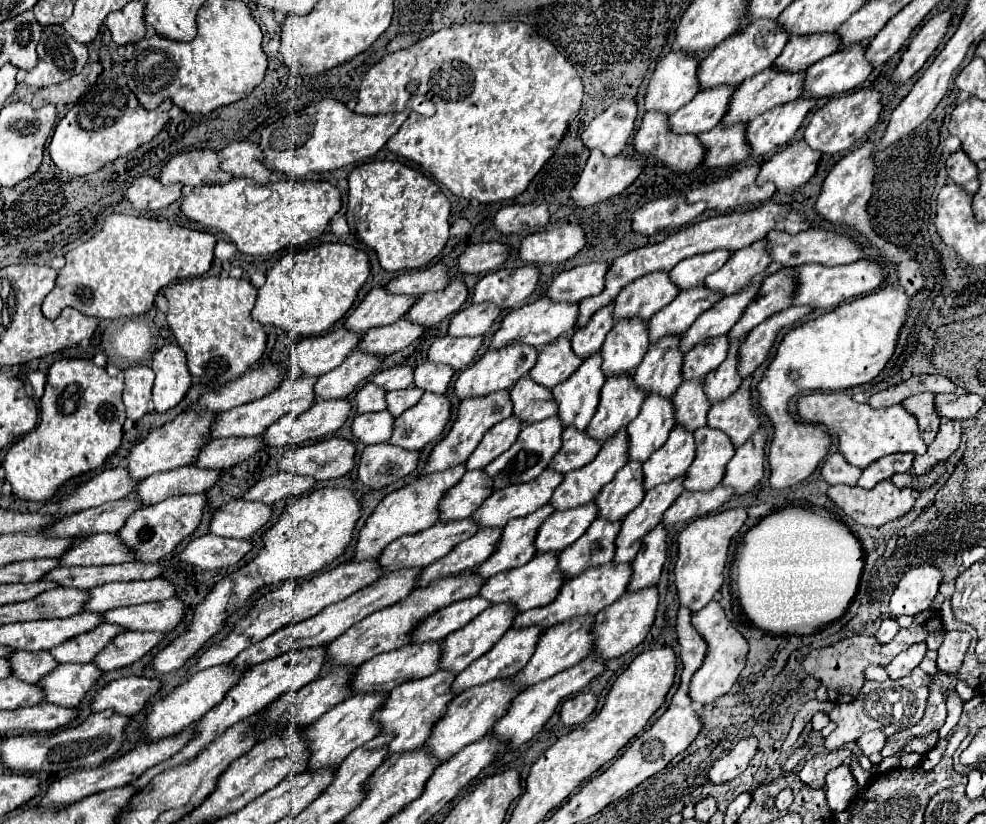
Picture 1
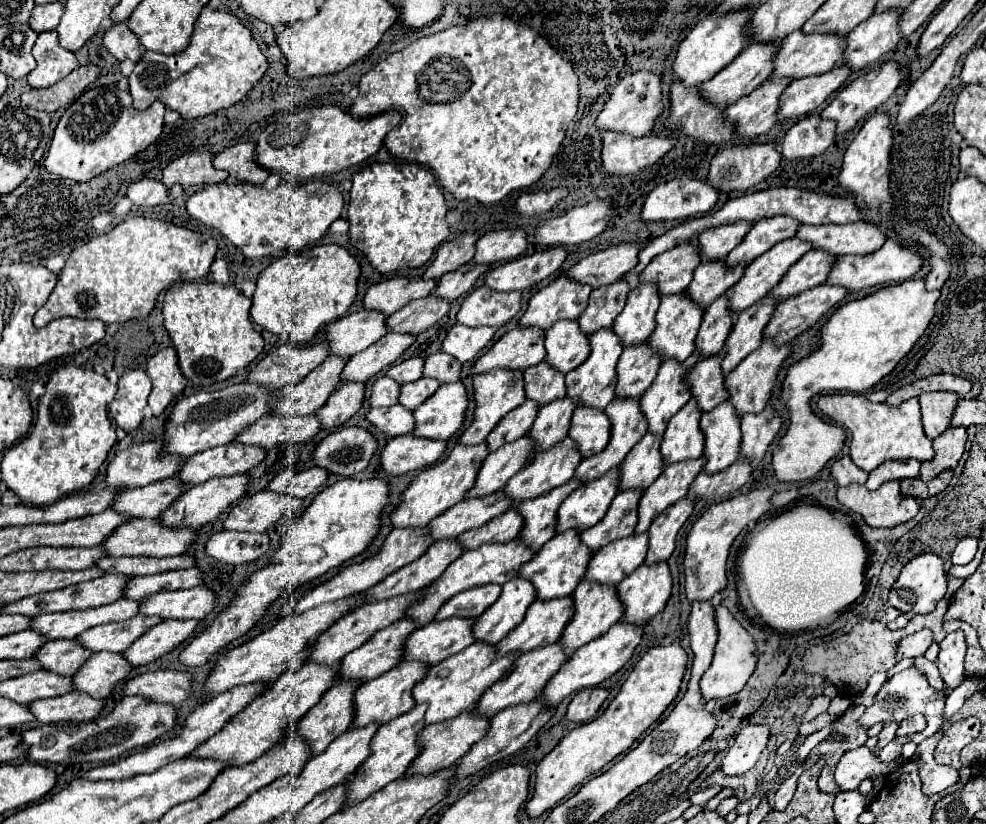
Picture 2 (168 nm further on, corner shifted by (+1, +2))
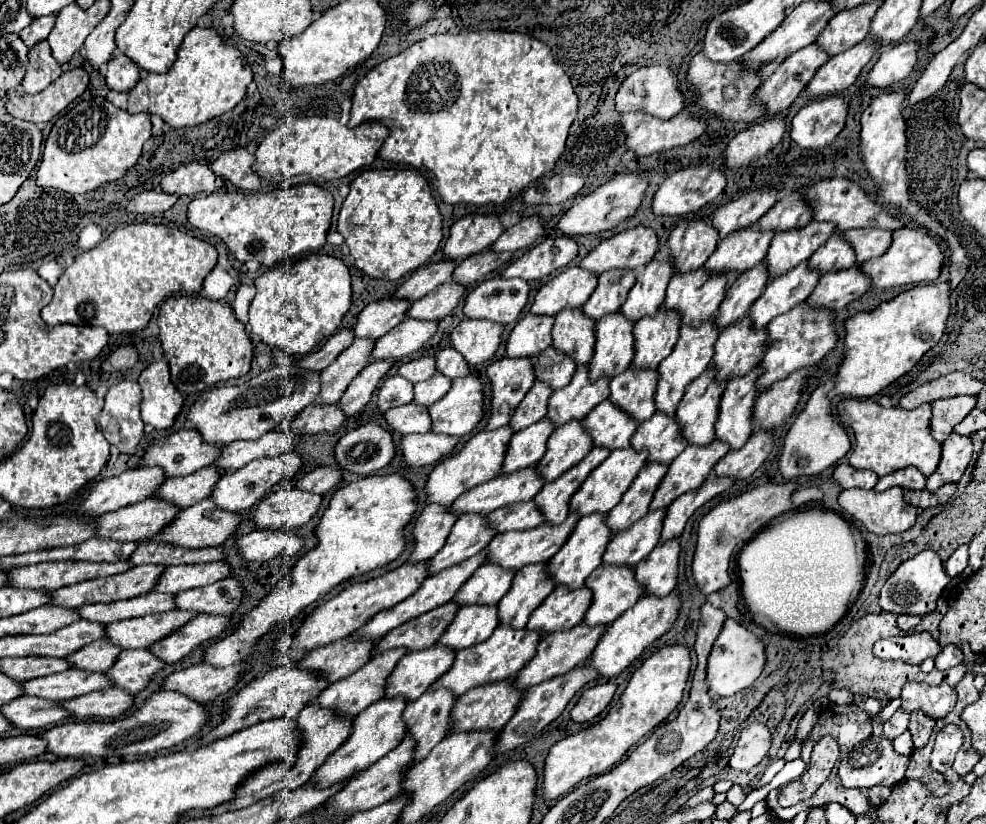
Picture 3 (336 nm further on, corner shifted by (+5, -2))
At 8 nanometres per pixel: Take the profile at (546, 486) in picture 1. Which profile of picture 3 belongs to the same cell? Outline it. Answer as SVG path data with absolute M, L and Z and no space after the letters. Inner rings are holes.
M581 421L569 423L551 433L547 451L541 461L537 461L535 471L543 479L543 483L551 483L571 467L581 463L591 449L593 443L589 443L589 435L581 431Z

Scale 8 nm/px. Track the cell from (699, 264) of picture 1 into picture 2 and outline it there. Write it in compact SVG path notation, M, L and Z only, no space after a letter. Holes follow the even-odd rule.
M729 223L729 227L717 227L717 231L705 231L699 239L699 249L705 259L723 261L737 243L747 235L749 223Z

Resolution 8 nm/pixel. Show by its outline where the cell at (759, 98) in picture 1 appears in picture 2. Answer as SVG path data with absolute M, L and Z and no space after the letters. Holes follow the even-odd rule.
M797 29L793 33L789 33L779 47L779 53L775 57L775 71L769 79L783 79L783 77L791 77L791 79L801 79L801 77L809 77L809 75L821 75L827 73L829 67L835 67L837 63L841 63L845 53L845 35L805 35L805 31Z

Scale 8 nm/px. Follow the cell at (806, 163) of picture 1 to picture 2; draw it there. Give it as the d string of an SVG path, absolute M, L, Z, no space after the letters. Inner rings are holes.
M811 113L799 119L787 133L781 145L781 155L787 159L805 159L823 153L835 141L833 119L823 119L819 113Z

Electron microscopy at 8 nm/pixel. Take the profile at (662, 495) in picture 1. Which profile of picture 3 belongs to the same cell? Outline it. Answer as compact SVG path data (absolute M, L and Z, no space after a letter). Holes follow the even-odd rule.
M717 439L709 447L685 447L685 451L669 465L667 475L653 495L649 511L665 509L679 495L699 487L713 469L713 463L717 463L727 453L727 449L729 447L725 447L725 443L717 443Z

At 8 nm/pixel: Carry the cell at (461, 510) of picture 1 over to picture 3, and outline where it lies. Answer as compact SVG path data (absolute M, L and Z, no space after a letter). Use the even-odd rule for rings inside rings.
M541 419L531 427L517 431L509 441L499 475L509 475L533 467L537 459L541 459L541 455L545 453L545 443L551 433L553 427L549 427L549 419Z

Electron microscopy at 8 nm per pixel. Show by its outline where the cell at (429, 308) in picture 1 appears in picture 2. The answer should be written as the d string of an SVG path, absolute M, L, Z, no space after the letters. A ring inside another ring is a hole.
M469 261L461 267L457 267L457 271L451 271L449 275L441 277L433 293L451 303L451 301L467 295L475 287L477 279L481 275L485 275L489 269L491 269L491 265L479 265L475 261Z

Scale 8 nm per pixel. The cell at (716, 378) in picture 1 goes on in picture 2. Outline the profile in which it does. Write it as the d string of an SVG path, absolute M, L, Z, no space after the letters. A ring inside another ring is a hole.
M765 295L763 299L753 303L753 307L737 313L737 321L725 341L725 359L721 363L725 375L729 375L751 351L761 345L763 329L769 323L777 305L779 303L773 303L773 299Z

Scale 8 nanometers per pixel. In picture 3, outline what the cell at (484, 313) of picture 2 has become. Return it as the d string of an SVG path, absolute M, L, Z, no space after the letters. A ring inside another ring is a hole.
M493 277L479 283L465 299L467 319L489 319L501 325L517 321L529 297L529 283L523 279Z

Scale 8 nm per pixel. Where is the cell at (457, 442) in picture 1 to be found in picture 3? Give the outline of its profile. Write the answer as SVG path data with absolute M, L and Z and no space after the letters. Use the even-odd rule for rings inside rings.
M503 357L487 365L491 381L491 415L485 431L493 431L509 423L513 411L535 383L531 359Z

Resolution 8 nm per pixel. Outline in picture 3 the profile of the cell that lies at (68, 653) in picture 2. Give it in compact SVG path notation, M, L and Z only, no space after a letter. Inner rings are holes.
M97 639L85 647L81 647L79 651L75 651L73 655L65 657L65 661L69 663L71 669L83 669L83 671L103 671L105 667L109 667L109 663L113 663L113 659L121 653L119 647L113 647L109 641L105 639Z

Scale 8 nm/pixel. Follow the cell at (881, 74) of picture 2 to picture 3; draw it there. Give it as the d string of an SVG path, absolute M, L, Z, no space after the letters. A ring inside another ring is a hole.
M901 43L887 47L875 67L869 71L867 81L861 89L887 89L903 81L917 63L917 43Z

